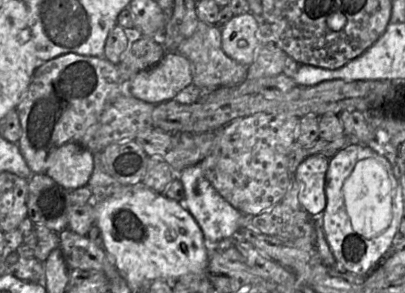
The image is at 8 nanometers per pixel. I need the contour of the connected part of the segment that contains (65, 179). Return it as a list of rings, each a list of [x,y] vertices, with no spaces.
[[[75,142],[58,147],[47,159],[45,174],[65,189],[88,184],[93,172],[93,154]]]

